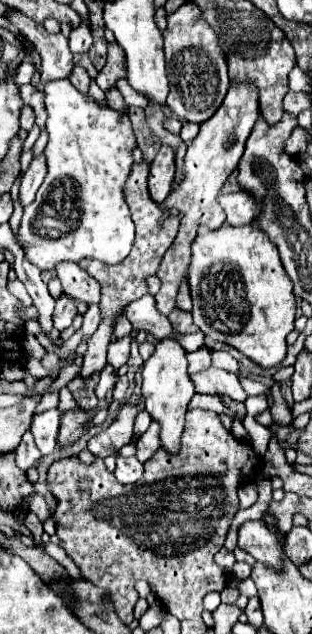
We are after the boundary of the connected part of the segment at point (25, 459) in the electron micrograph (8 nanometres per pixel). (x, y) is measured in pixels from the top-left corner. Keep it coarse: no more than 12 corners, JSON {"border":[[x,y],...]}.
{"border":[[26,432],[16,450],[16,464],[22,470],[36,468],[44,456]]}

